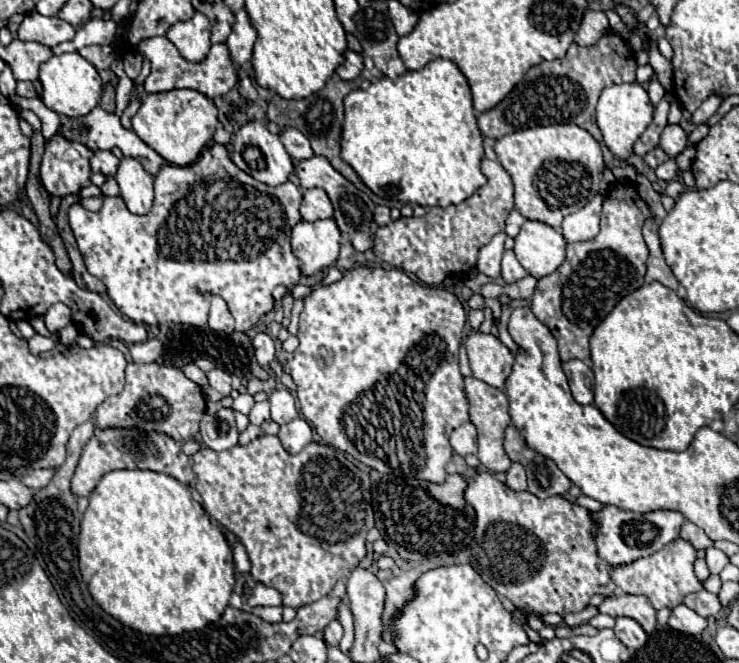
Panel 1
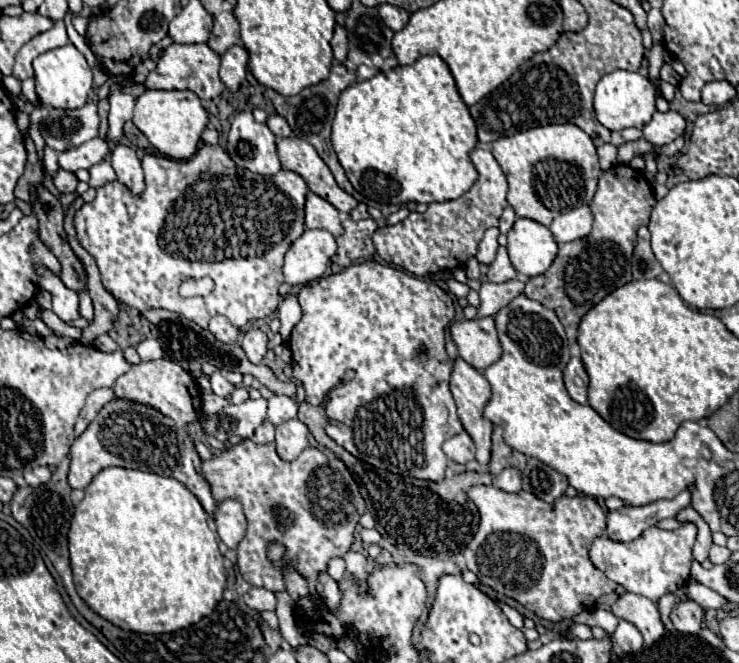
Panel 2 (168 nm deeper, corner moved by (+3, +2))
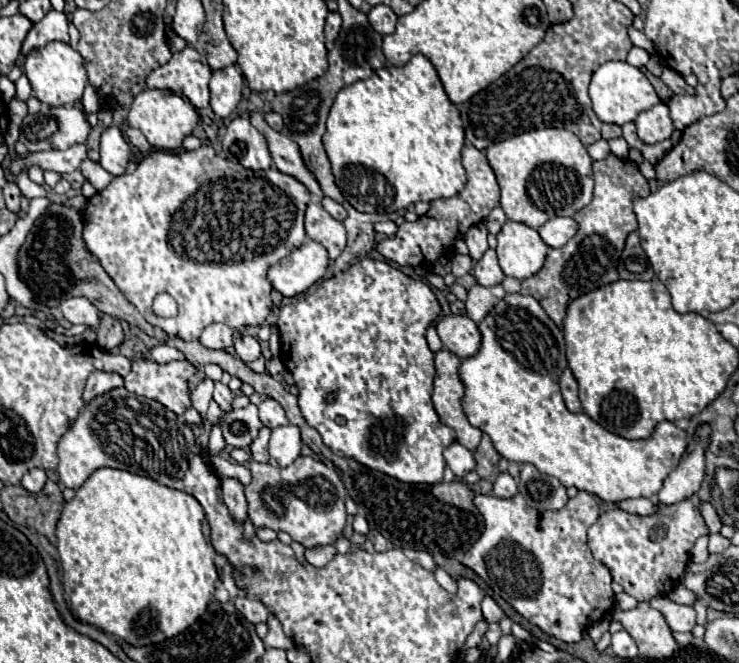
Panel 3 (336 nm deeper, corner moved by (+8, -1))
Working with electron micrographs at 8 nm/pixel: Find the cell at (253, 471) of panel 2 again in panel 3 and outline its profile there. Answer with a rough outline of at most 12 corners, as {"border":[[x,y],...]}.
{"border":[[249,461],[255,527],[335,543],[347,491],[333,467]]}

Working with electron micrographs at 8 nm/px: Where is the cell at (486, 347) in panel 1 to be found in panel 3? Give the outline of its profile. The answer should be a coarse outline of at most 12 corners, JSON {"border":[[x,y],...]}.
{"border":[[467,315],[435,323],[443,347],[461,359],[473,355],[481,333]]}

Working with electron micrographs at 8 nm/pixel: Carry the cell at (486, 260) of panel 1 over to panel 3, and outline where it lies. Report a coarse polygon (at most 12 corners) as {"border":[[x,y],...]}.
{"border":[[485,225],[469,227],[465,243],[473,261],[489,249]]}

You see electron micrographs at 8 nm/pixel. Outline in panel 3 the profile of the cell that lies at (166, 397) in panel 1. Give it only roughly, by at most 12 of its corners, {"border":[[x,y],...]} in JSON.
{"border":[[189,361],[133,363],[125,389],[183,417]]}

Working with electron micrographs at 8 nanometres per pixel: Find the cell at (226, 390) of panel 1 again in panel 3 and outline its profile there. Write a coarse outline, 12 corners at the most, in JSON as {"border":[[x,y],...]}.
{"border":[[215,383],[213,399],[223,413],[233,409],[233,393]]}

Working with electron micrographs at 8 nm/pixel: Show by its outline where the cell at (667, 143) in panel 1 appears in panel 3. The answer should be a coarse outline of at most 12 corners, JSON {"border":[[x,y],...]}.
{"border":[[663,103],[643,111],[637,135],[643,143],[665,141],[673,133],[669,109]]}

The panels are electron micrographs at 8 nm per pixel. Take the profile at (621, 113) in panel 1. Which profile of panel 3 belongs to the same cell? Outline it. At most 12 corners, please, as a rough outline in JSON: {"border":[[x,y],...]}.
{"border":[[607,61],[591,77],[593,111],[625,125],[661,99],[645,73]]}

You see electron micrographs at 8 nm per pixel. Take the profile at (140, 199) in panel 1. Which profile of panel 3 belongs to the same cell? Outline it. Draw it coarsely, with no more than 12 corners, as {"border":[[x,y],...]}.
{"border":[[119,127],[103,131],[99,163],[123,175],[131,147]]}

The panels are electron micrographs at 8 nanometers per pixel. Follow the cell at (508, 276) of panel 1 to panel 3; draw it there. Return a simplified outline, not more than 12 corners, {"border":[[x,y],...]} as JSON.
{"border":[[487,249],[475,263],[479,285],[499,285],[503,271],[497,253]]}

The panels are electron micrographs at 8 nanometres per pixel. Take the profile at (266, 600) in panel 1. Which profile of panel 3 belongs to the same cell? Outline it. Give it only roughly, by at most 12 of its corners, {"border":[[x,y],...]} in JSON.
{"border":[[237,597],[233,605],[253,625],[267,621],[269,609],[259,599]]}

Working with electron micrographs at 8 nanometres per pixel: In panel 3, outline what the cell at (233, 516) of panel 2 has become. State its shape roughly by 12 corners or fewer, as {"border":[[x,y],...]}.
{"border":[[223,477],[223,501],[237,521],[247,519],[243,485]]}

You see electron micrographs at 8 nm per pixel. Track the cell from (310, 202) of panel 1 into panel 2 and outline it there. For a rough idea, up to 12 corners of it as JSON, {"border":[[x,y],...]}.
{"border":[[314,192],[306,196],[306,228],[342,234],[338,210]]}

